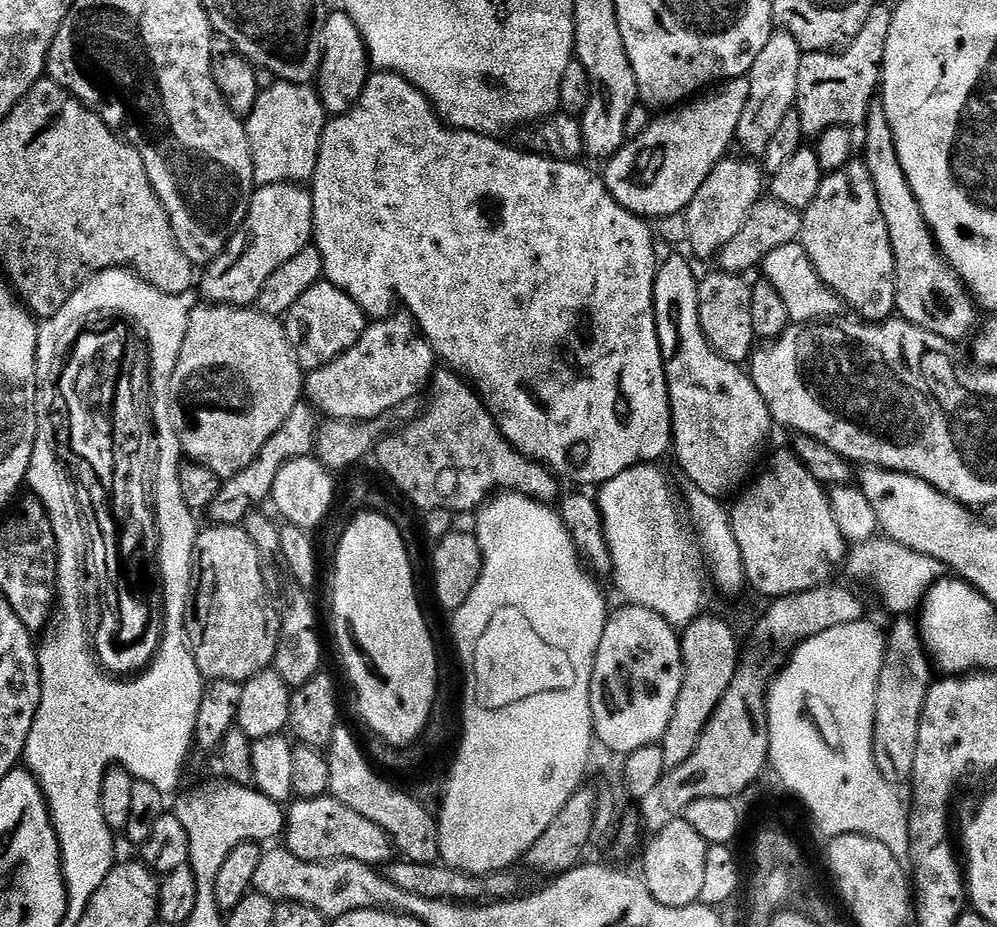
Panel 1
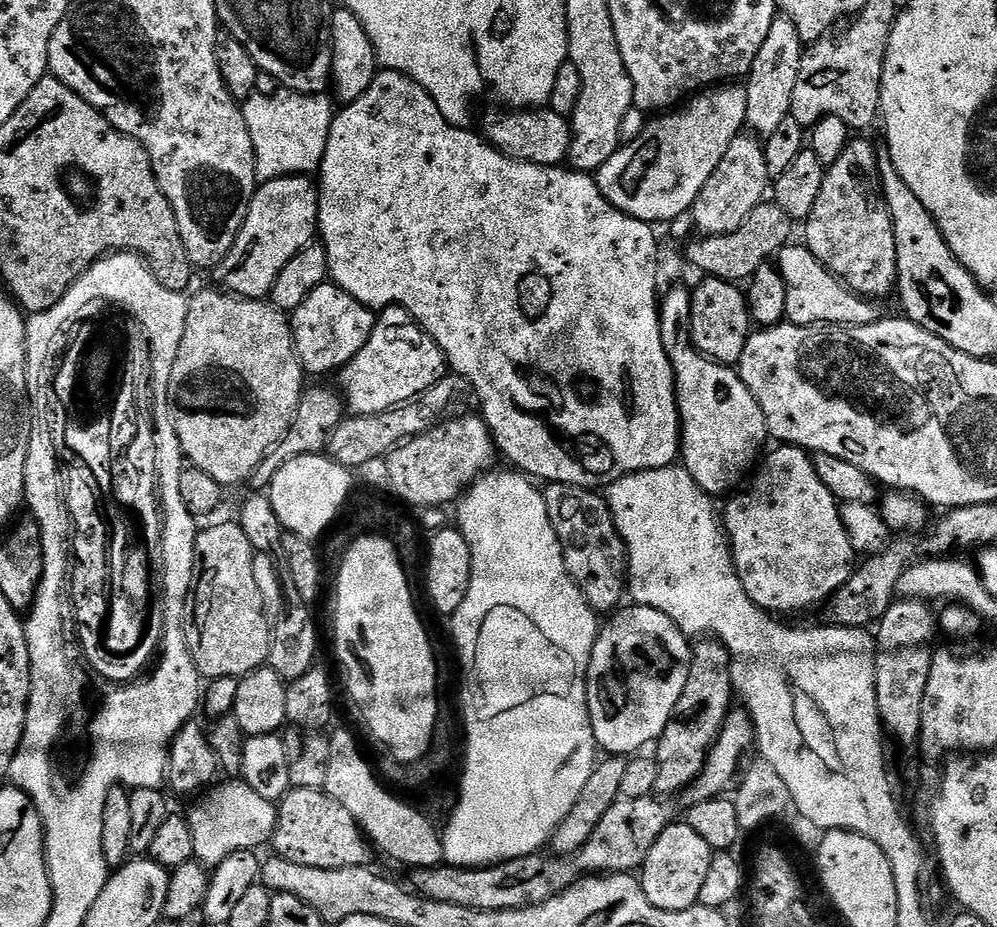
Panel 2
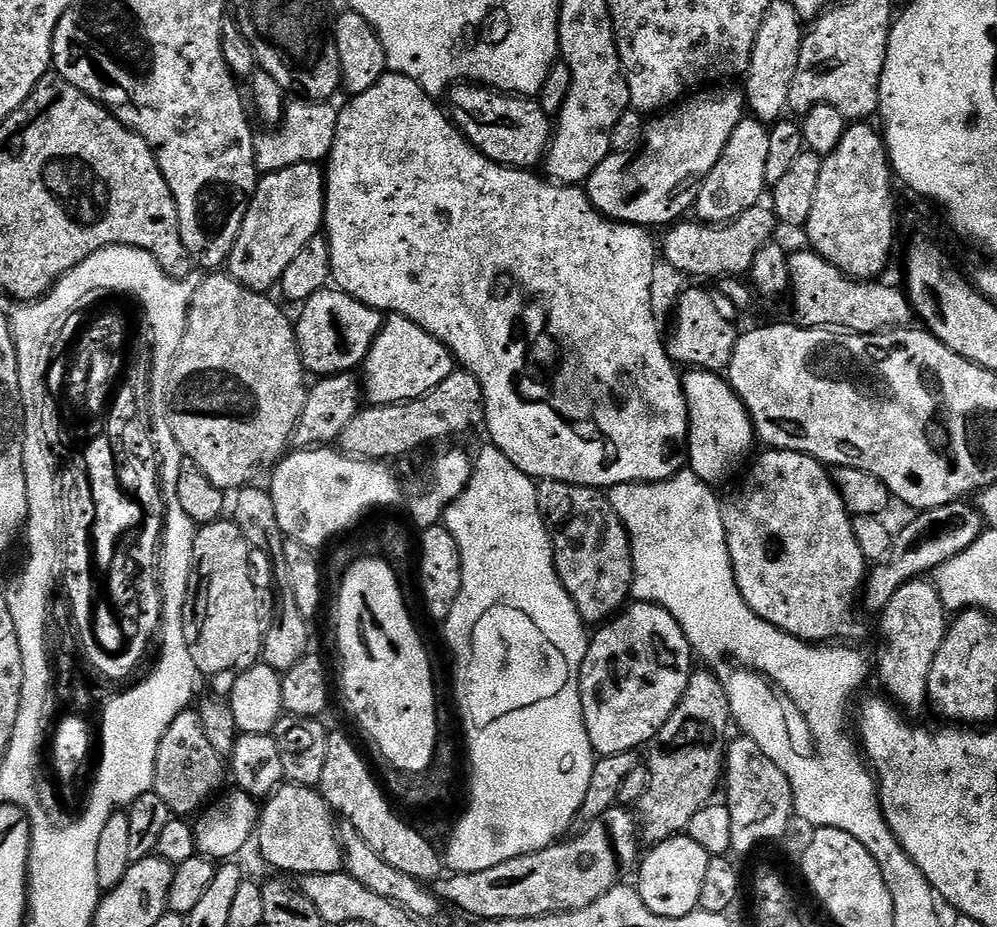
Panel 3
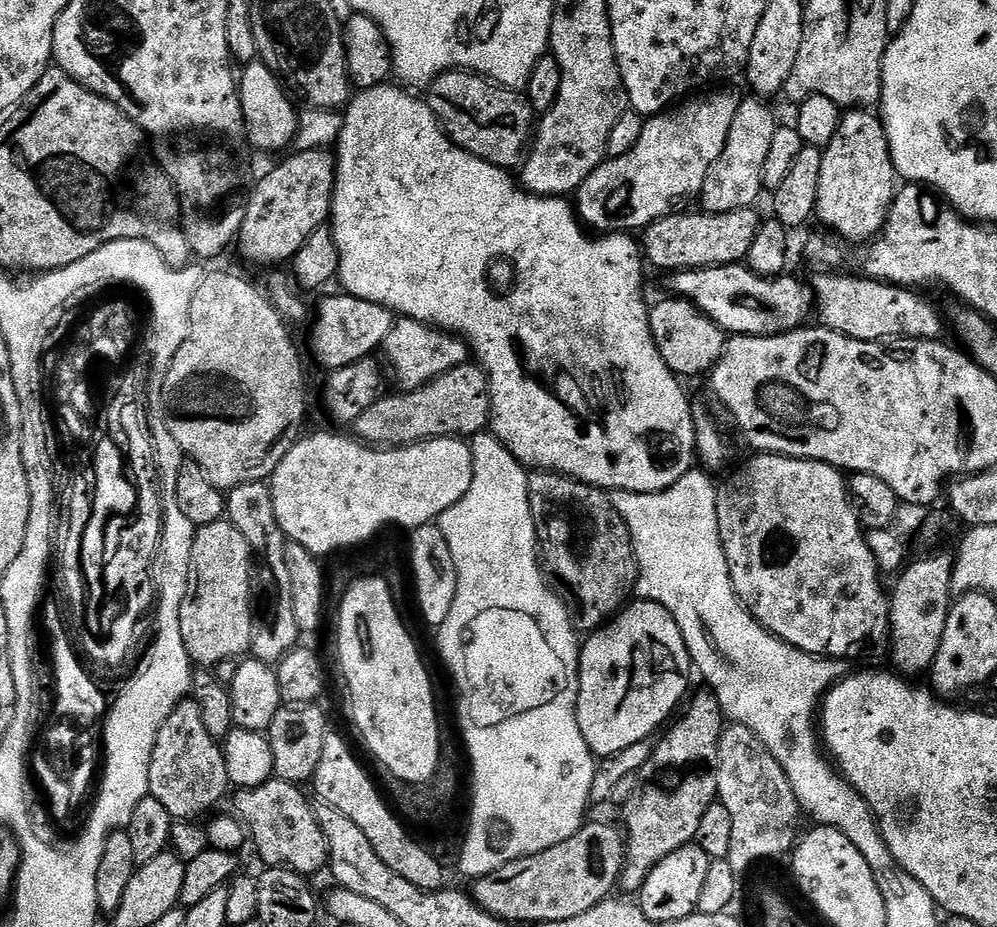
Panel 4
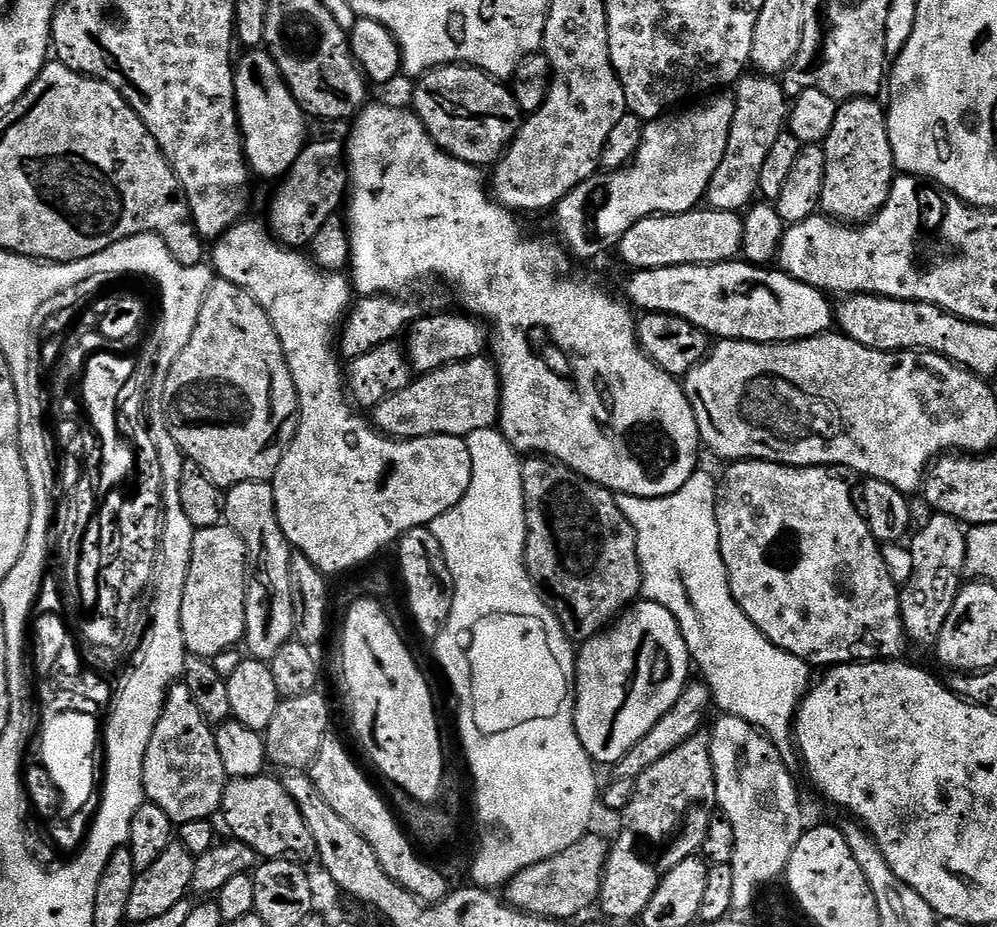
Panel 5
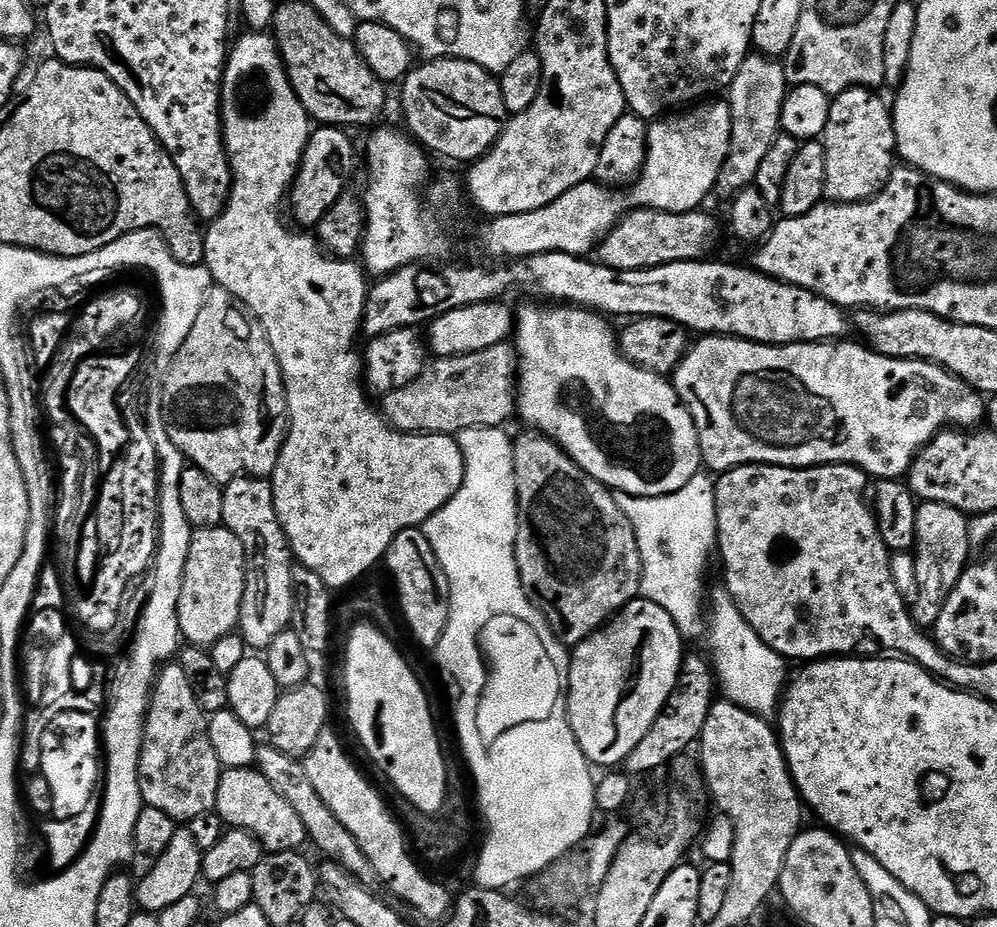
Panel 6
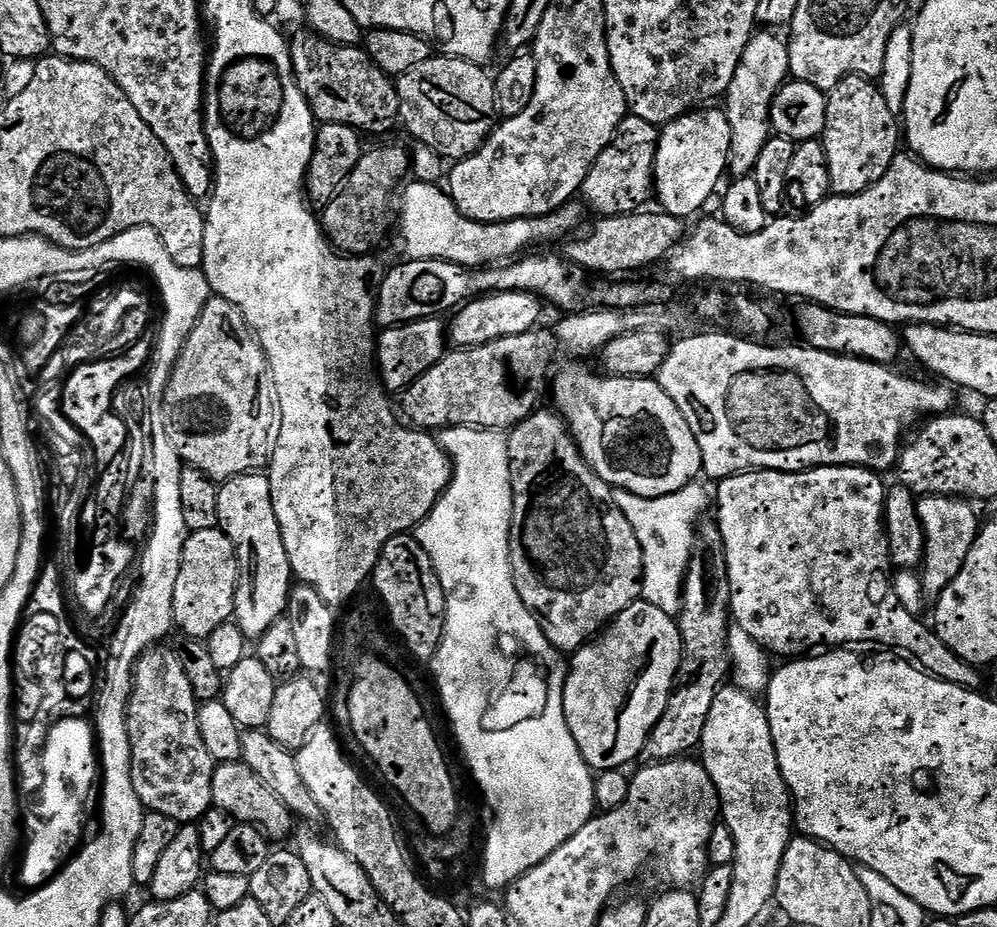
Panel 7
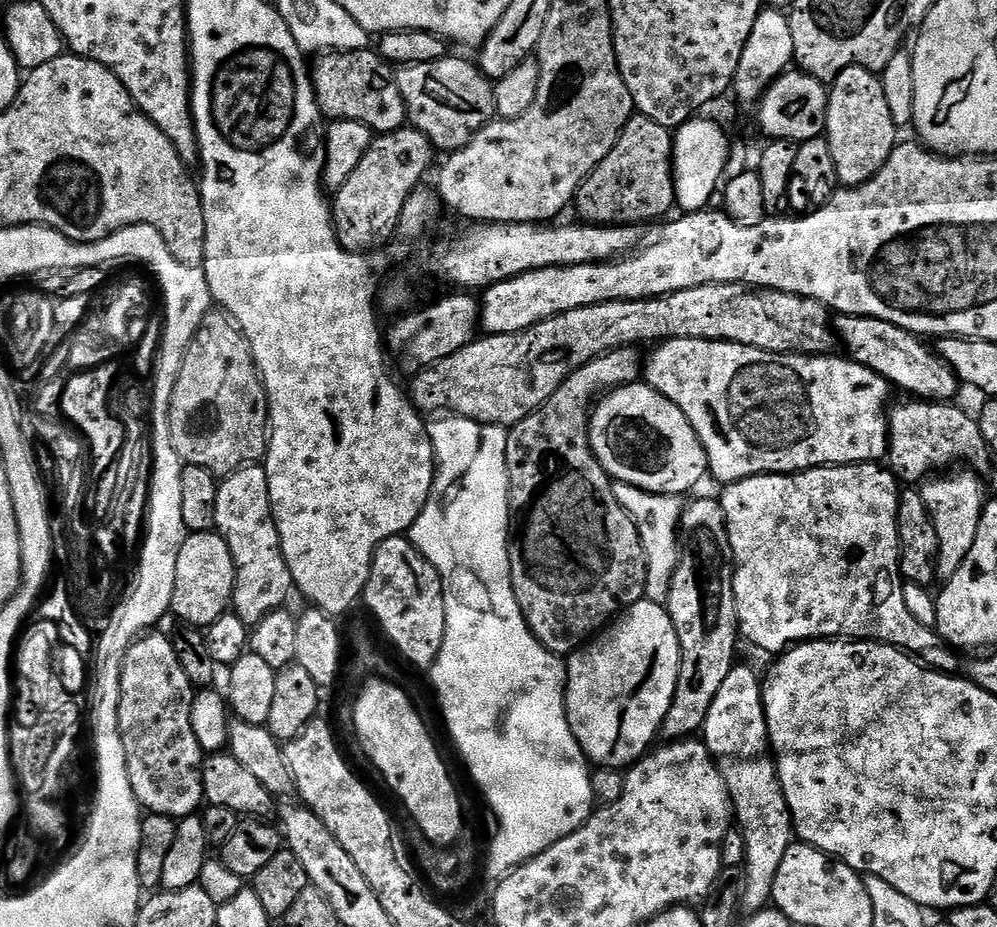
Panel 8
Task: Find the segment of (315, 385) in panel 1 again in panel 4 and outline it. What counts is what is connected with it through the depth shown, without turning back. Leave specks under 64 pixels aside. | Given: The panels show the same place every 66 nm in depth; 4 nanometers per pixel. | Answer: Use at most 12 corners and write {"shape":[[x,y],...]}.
{"shape":[[397,319],[382,352],[406,392],[467,364],[467,340]]}

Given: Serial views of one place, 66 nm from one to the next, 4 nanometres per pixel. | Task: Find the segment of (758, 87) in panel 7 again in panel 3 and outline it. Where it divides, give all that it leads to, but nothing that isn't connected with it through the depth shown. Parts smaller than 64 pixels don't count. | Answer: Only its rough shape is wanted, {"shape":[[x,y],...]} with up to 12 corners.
{"shape":[[769,125],[734,126],[696,191],[695,219],[729,224],[766,196]]}

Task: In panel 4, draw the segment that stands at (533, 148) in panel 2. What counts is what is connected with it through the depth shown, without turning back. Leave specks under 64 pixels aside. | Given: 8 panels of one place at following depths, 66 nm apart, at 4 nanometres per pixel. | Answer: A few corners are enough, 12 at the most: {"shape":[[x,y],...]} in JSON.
{"shape":[[443,72],[426,103],[462,150],[523,165],[527,95],[475,72]]}

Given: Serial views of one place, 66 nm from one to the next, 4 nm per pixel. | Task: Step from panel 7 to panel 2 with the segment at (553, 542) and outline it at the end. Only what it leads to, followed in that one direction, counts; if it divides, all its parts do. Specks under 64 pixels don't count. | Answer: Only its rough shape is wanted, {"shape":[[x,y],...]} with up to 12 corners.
{"shape":[[543,494],[564,565],[597,613],[626,596],[628,551],[607,499]]}

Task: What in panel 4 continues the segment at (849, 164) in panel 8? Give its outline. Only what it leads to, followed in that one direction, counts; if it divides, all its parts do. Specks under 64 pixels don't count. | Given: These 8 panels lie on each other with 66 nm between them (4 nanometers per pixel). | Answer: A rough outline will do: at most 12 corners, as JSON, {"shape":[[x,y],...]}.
{"shape":[[845,111],[815,219],[867,245],[898,191],[883,119]]}

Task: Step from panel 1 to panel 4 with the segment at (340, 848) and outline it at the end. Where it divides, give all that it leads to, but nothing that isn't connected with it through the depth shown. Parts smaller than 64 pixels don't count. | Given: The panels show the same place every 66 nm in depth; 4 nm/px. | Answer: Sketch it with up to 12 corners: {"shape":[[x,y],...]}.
{"shape":[[303,787],[237,791],[234,812],[267,867],[312,878],[326,834]]}

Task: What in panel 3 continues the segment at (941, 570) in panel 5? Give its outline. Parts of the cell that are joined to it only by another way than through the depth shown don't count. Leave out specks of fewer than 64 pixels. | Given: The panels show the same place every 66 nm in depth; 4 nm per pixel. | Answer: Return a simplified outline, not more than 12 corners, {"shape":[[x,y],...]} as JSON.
{"shape":[[935,583],[903,584],[879,613],[874,672],[905,713],[928,704],[948,632]]}

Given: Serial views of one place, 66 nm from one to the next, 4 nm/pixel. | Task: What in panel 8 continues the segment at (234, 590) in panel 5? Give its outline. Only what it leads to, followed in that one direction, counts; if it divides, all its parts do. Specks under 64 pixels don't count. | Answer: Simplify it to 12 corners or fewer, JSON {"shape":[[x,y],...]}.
{"shape":[[215,530],[178,550],[171,615],[206,630],[231,609],[234,558]]}

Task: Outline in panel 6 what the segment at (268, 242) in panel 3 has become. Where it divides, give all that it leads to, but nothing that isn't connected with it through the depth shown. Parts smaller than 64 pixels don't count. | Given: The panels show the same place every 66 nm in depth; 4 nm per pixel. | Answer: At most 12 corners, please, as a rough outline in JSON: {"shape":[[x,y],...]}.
{"shape":[[339,126],[309,135],[290,189],[292,216],[315,229],[349,191],[356,148]]}

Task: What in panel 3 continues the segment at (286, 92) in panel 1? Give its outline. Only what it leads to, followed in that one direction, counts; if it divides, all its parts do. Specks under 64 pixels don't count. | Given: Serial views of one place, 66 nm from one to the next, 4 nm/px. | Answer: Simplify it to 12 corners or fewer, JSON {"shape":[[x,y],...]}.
{"shape":[[291,101],[277,128],[257,133],[259,173],[325,161],[340,113]]}

